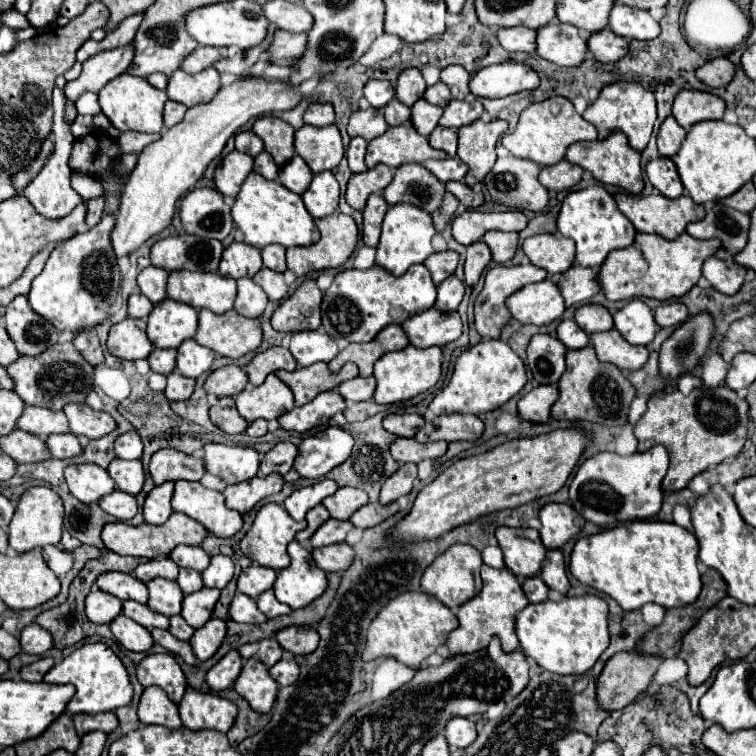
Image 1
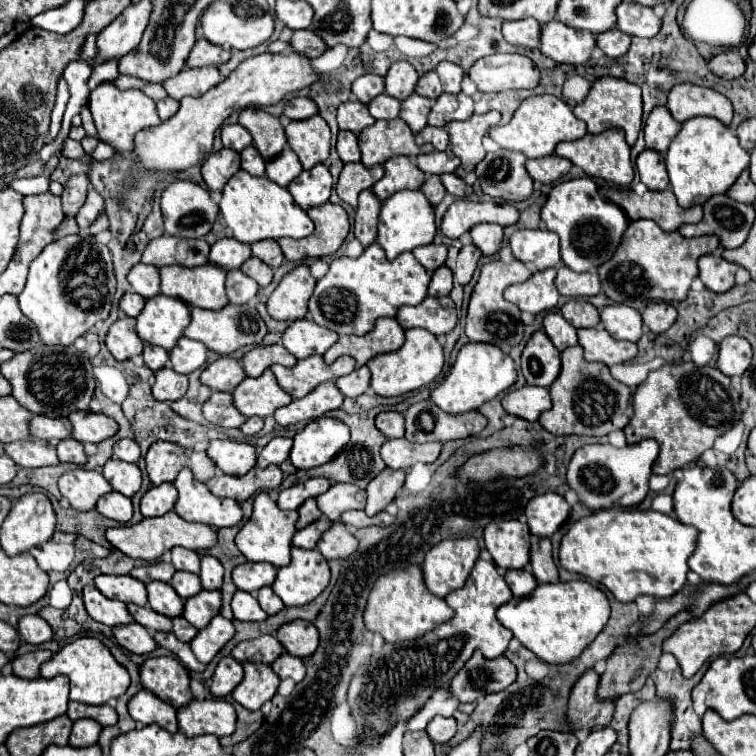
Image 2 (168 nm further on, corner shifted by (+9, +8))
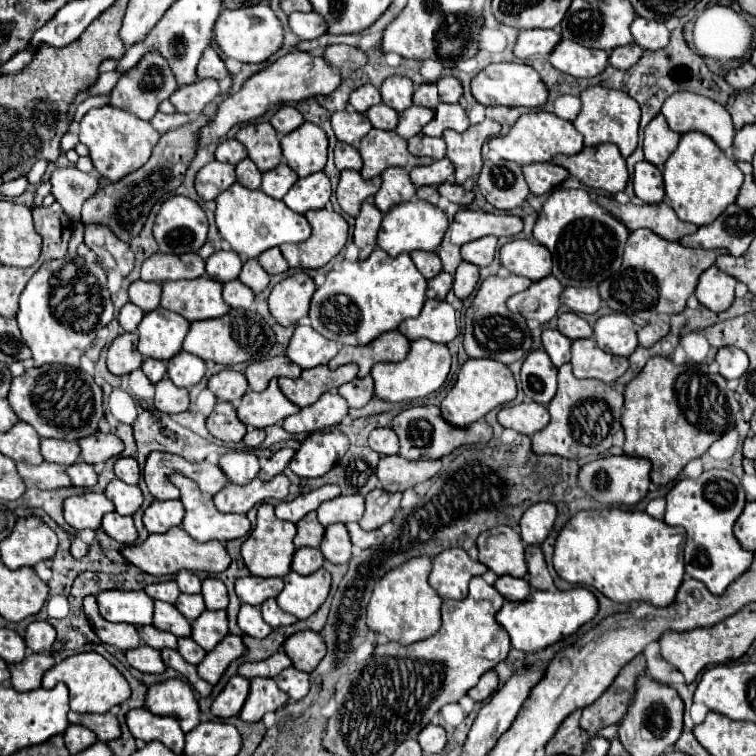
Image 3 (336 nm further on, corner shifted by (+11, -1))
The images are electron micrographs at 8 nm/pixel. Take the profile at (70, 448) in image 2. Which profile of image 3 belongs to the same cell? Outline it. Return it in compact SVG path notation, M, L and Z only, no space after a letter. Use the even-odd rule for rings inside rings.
M77 462L69 468L65 468L73 486L85 486L85 488L91 488L97 484L97 472L93 470L91 464L85 464L85 462Z

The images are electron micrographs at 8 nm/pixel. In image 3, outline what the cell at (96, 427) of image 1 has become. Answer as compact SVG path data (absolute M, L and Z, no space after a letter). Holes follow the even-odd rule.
M95 434L91 438L79 440L81 446L81 460L87 464L107 462L113 456L121 456L123 442L113 434Z

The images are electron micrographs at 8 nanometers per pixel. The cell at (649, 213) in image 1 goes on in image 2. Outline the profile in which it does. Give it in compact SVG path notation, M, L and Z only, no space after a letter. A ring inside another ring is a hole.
M601 187L601 195L615 205L619 205L631 221L651 219L663 231L675 231L681 223L697 223L703 217L703 209L693 205L691 209L683 209L673 191L647 191L645 195L637 195L631 189L613 189Z

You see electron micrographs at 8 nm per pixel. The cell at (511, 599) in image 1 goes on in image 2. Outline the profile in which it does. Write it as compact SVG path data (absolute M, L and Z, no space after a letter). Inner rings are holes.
M479 559L467 583L445 597L447 605L455 611L451 621L439 625L427 637L423 635L405 643L385 643L383 649L371 657L367 669L351 681L347 697L357 719L357 731L373 727L383 733L401 719L413 717L431 697L433 689L449 685L451 677L463 667L475 649L481 649L487 659L503 655L511 641L511 631L499 625L495 613L499 605L507 603L511 597L513 593L505 579L497 573L497 567L491 561Z

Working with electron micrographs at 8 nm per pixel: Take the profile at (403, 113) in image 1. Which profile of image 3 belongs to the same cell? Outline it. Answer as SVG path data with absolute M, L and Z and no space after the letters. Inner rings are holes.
M385 104L371 106L367 110L367 116L369 116L373 128L379 128L379 130L395 130L397 118L399 118L399 114L393 108L385 106Z

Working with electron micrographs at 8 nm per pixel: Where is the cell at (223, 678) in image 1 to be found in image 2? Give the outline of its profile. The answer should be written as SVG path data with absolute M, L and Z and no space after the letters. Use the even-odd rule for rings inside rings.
M223 657L219 663L217 663L217 669L211 677L211 693L215 697L225 697L229 695L237 683L241 681L243 677L243 667L239 661L235 661L233 657Z

